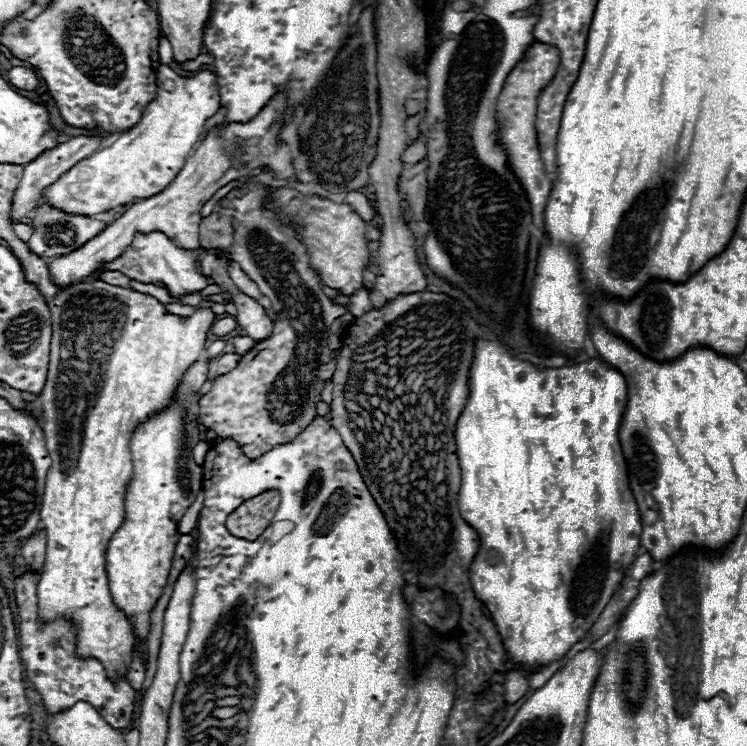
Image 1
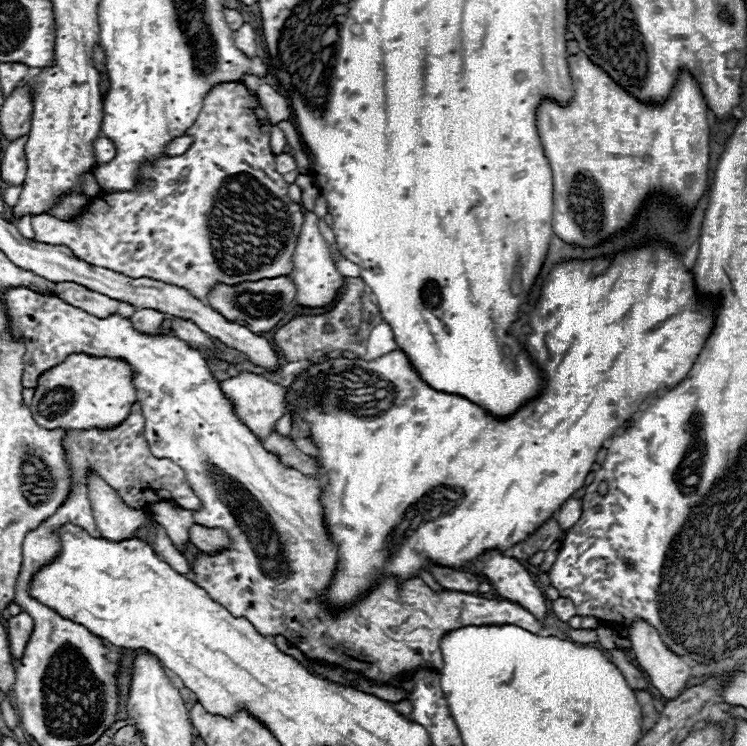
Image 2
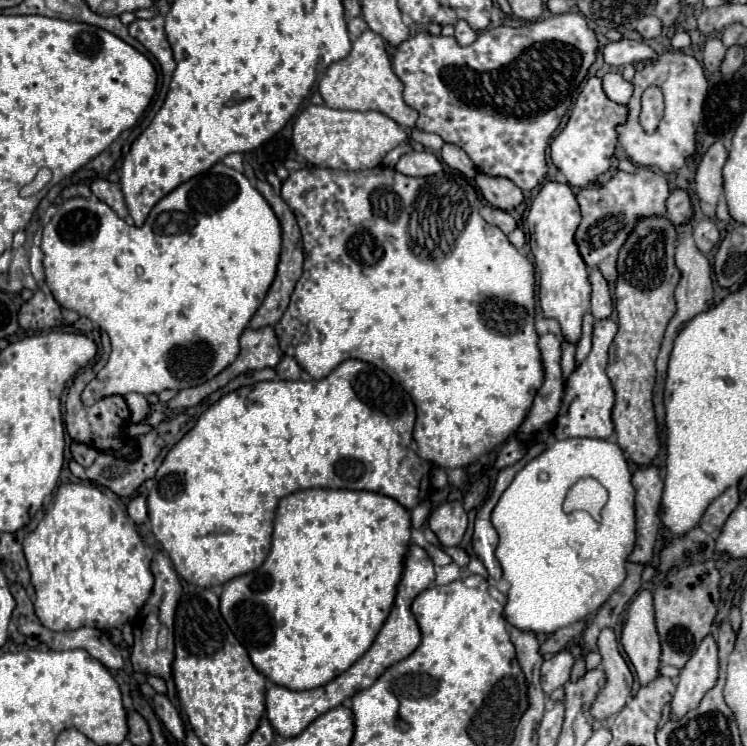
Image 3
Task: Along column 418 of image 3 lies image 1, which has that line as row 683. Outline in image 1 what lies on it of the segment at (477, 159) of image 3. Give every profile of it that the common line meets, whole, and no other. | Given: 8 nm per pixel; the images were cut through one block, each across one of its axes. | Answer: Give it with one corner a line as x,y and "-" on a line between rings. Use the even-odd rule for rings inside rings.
24,570
14,578
14,594
18,602
18,636
20,636
20,656
26,666
28,680
36,686
42,696
44,708
48,712
62,712
76,702
92,704
98,714
116,730
128,728
132,722
132,714
136,708
136,692
132,690
126,678
116,684
108,678
104,666
96,658
80,658
76,656
76,644
72,642
72,634
76,634
76,626
64,616
54,622
40,624
38,622
38,602
36,602
36,584
42,572
34,574

